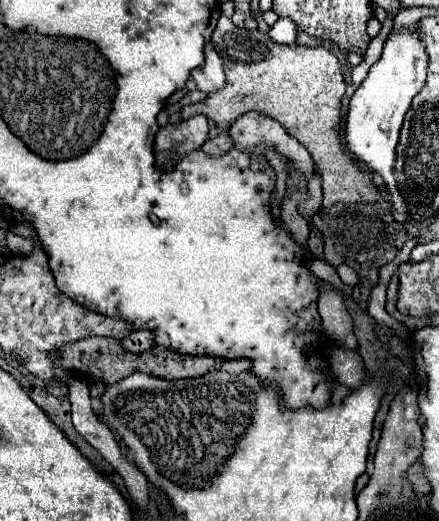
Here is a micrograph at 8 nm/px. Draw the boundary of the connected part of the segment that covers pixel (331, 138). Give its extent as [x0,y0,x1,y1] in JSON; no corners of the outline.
[182,16,380,206]

